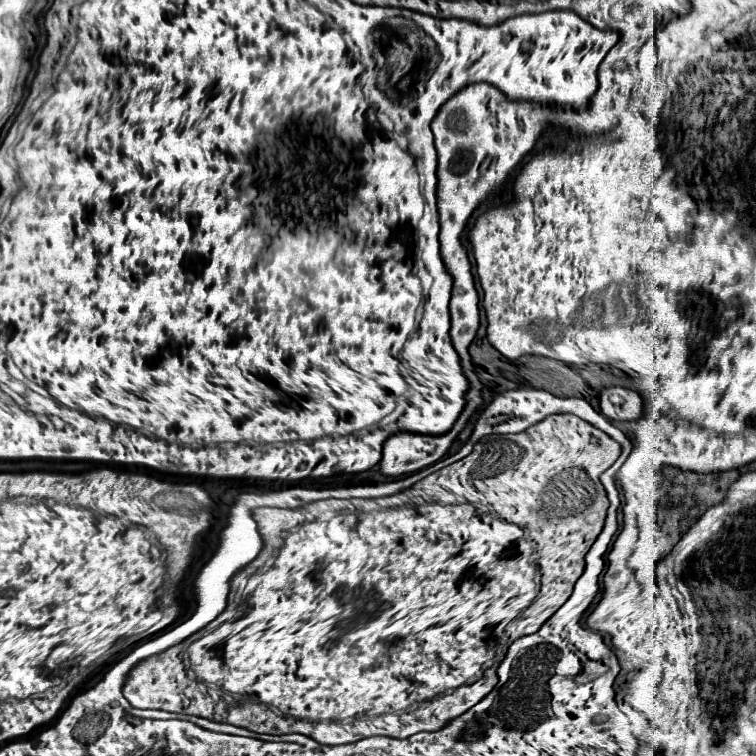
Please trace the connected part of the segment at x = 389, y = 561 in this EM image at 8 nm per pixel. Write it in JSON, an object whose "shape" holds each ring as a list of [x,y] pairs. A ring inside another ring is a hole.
{"shape":[[[556,414],[556,416],[548,416],[548,418],[544,418],[544,420],[542,420],[542,422],[538,422],[538,424],[534,424],[534,426],[532,426],[532,428],[528,428],[528,430],[524,430],[524,432],[520,432],[520,434],[508,434],[508,442],[516,442],[516,446],[520,446],[520,462],[516,462],[516,466],[504,466],[504,470],[496,470],[496,474],[488,474],[488,466],[484,466],[484,438],[482,438],[482,440],[480,440],[480,442],[478,442],[478,444],[476,444],[476,446],[474,446],[474,450],[472,450],[472,452],[470,452],[470,454],[468,454],[468,456],[466,456],[466,458],[462,458],[462,460],[458,460],[458,462],[454,462],[454,464],[450,464],[450,466],[446,466],[446,468],[442,468],[442,470],[438,470],[438,472],[434,472],[434,474],[430,474],[430,476],[428,476],[428,478],[424,478],[424,480],[420,480],[420,482],[418,482],[418,484],[416,484],[416,486],[412,486],[412,488],[410,488],[410,490],[404,490],[404,492],[400,492],[400,494],[396,494],[396,496],[386,496],[386,498],[374,498],[374,500],[360,500],[360,498],[354,498],[354,500],[320,500],[320,502],[312,502],[312,504],[308,504],[308,506],[302,506],[302,508],[296,508],[296,510],[282,510],[282,508],[258,508],[258,510],[254,510],[254,516],[256,516],[256,522],[258,522],[258,530],[260,530],[260,534],[262,534],[262,538],[264,538],[264,548],[262,548],[262,552],[260,552],[260,556],[258,556],[258,558],[256,558],[256,560],[254,560],[254,562],[252,562],[252,564],[248,564],[248,568],[244,568],[244,570],[240,570],[240,572],[238,572],[238,574],[236,574],[236,576],[234,576],[234,580],[232,580],[232,592],[230,592],[230,598],[228,598],[228,606],[226,606],[226,610],[224,610],[224,612],[222,612],[222,616],[218,616],[218,618],[216,618],[216,620],[214,620],[214,622],[212,622],[212,624],[210,624],[210,626],[214,626],[214,628],[216,628],[216,626],[218,626],[218,624],[222,624],[222,622],[226,622],[226,624],[222,624],[222,626],[220,626],[220,628],[216,628],[216,630],[214,630],[214,632],[210,632],[210,634],[206,634],[206,636],[204,636],[204,638],[200,638],[200,640],[196,640],[196,642],[192,642],[192,644],[190,644],[190,646],[188,646],[188,640],[186,640],[186,642],[182,642],[182,644],[180,644],[180,646],[174,646],[174,648],[170,648],[170,650],[166,650],[166,652],[164,652],[164,654],[160,654],[160,656],[152,656],[152,658],[150,658],[150,660],[144,660],[144,662],[140,662],[140,664],[138,664],[138,666],[136,666],[136,668],[134,668],[134,670],[132,670],[132,672],[130,672],[130,676],[128,676],[128,682],[126,682],[126,684],[124,684],[124,698],[126,698],[126,700],[128,700],[128,702],[130,702],[130,704],[132,704],[132,706],[134,706],[134,708],[156,708],[156,710],[168,710],[168,712],[182,712],[182,714],[196,714],[196,716],[202,716],[202,718],[208,718],[208,720],[214,720],[214,722],[228,722],[228,724],[236,724],[236,726],[242,726],[242,728],[248,728],[248,730],[252,730],[252,732],[260,732],[260,734],[292,734],[292,732],[298,732],[298,734],[304,734],[304,736],[310,736],[310,738],[314,738],[314,740],[316,740],[316,742],[320,742],[320,744],[328,744],[328,746],[334,746],[334,744],[348,744],[348,742],[358,742],[358,740],[362,740],[362,738],[368,738],[368,736],[390,736],[390,738],[408,738],[408,736],[412,736],[412,734],[416,734],[416,732],[422,732],[422,730],[428,730],[428,732],[434,732],[434,730],[440,730],[440,728],[444,728],[444,726],[446,726],[446,724],[448,724],[448,722],[450,722],[450,720],[454,720],[454,718],[456,718],[456,716],[460,716],[460,714],[464,714],[464,712],[466,712],[466,710],[470,710],[470,708],[472,708],[472,706],[474,706],[474,704],[476,704],[476,702],[480,702],[480,700],[482,700],[482,699],[483,699],[483,698],[484,698],[484,697],[485,697],[485,696],[486,696],[486,695],[487,695],[487,694],[489,694],[489,693],[490,693],[490,692],[491,692],[491,691],[492,691],[492,690],[493,690],[493,688],[494,688],[494,687],[495,687],[495,686],[496,686],[496,684],[497,684],[497,683],[498,683],[498,677],[497,677],[497,674],[496,674],[496,671],[497,671],[497,668],[498,668],[498,666],[499,666],[499,662],[498,662],[498,659],[497,659],[497,657],[496,657],[496,646],[498,646],[498,640],[500,640],[500,638],[502,638],[502,636],[504,636],[504,630],[506,630],[506,626],[508,626],[508,624],[510,624],[510,622],[512,622],[512,620],[514,620],[514,618],[516,618],[516,616],[518,616],[518,614],[520,614],[520,612],[522,612],[522,610],[524,610],[524,608],[526,608],[526,606],[528,606],[528,604],[530,604],[530,602],[532,602],[532,600],[533,600],[533,602],[534,602],[534,600],[536,600],[536,598],[537,598],[537,597],[538,597],[538,592],[540,592],[540,583],[538,583],[538,591],[537,591],[537,594],[536,594],[536,584],[534,584],[534,574],[536,574],[536,568],[534,568],[534,566],[532,566],[532,564],[530,564],[530,556],[532,556],[532,552],[534,552],[534,550],[532,550],[532,544],[530,544],[530,542],[526,542],[526,540],[524,540],[524,526],[518,526],[518,524],[512,524],[512,502],[542,502],[542,494],[544,494],[544,490],[546,490],[546,486],[548,486],[548,484],[550,484],[550,482],[552,482],[552,480],[554,480],[554,478],[556,478],[556,476],[560,476],[560,474],[562,474],[562,472],[570,472],[570,470],[580,470],[580,472],[578,472],[578,474],[584,474],[584,476],[578,476],[578,502],[608,502],[608,498],[606,498],[606,490],[604,490],[604,486],[602,486],[602,484],[600,484],[600,478],[598,478],[598,476],[600,476],[600,474],[602,474],[602,472],[604,472],[604,470],[608,470],[608,468],[610,468],[610,466],[612,466],[612,464],[614,464],[614,462],[616,462],[616,458],[618,458],[618,456],[620,456],[620,444],[618,444],[618,442],[614,442],[614,440],[612,440],[612,438],[610,438],[610,436],[608,436],[608,434],[604,434],[604,432],[602,432],[602,430],[598,430],[598,428],[594,428],[594,426],[592,426],[592,424],[588,424],[588,422],[584,422],[584,420],[582,420],[582,418],[576,418],[576,416],[572,416],[572,414]],[[298,524],[302,524],[302,526],[300,526],[300,530],[298,530],[298,532],[292,532],[292,534],[290,534],[290,536],[288,536],[288,538],[286,538],[286,540],[284,540],[284,546],[282,546],[282,532],[288,532],[288,530],[290,530],[290,528],[294,528],[294,526],[298,526]],[[242,586],[246,586],[246,590],[244,590],[244,594],[242,594],[242,602],[240,602],[240,612],[238,612],[238,616],[236,616],[236,620],[232,620],[232,616],[234,616],[234,610],[236,610],[236,606],[238,606],[238,592],[240,592],[240,588],[242,588]],[[186,646],[188,646],[188,652],[190,652],[190,662],[192,662],[192,670],[194,670],[194,672],[196,672],[196,676],[198,676],[198,678],[202,678],[202,680],[204,680],[204,682],[206,682],[206,684],[210,684],[210,682],[212,682],[212,684],[216,684],[216,686],[218,686],[218,688],[222,688],[222,690],[226,690],[226,692],[208,692],[208,688],[202,688],[202,684],[198,684],[198,682],[196,682],[196,680],[190,680],[190,678],[188,678],[188,672],[186,672],[186,668],[184,668],[184,664],[182,664],[182,652],[184,652],[184,650],[186,650]],[[228,692],[230,692],[230,694],[238,694],[238,696],[241,696],[241,700],[240,700],[240,703],[239,703],[239,704],[238,704],[238,706],[234,706],[234,704],[232,704],[232,696],[230,696],[230,694],[228,694]],[[362,716],[376,716],[376,718],[368,718],[368,720],[354,720],[354,722],[350,722],[350,724],[344,724],[344,722],[334,722],[334,720],[344,720],[344,718],[362,718]]]}

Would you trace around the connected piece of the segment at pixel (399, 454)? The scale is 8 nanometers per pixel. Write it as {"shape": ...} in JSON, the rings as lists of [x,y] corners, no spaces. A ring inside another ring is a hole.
{"shape":[[[470,384],[470,390],[468,390],[468,402],[466,402],[466,408],[464,412],[460,414],[460,418],[456,420],[454,428],[448,432],[448,434],[442,434],[442,436],[420,436],[420,434],[408,434],[408,432],[400,432],[396,436],[390,436],[386,442],[384,442],[384,450],[382,450],[382,460],[380,460],[380,472],[384,476],[390,476],[390,478],[398,478],[398,476],[406,476],[406,474],[412,474],[412,472],[418,472],[434,462],[438,462],[446,452],[448,448],[452,446],[454,438],[464,430],[466,422],[470,420],[470,416],[482,406],[482,384]]]}

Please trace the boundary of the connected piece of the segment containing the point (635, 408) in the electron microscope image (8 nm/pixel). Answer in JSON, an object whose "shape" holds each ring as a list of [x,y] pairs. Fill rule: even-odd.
{"shape":[[[610,386],[600,392],[600,410],[610,420],[638,420],[644,414],[644,402],[634,390]]]}

